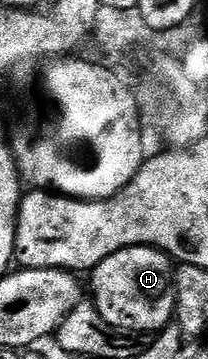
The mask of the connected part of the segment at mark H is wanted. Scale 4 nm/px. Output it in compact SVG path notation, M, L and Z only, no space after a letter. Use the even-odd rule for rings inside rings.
M126 247L125 249L121 249L117 253L105 257L105 261L98 263L90 272L89 278L91 278L91 287L89 283L90 294L91 291L95 294L95 296L93 296L95 308L101 313L101 317L105 317L105 321L109 321L109 325L113 325L121 332L130 333L132 331L145 331L148 333L159 333L176 318L175 300L177 298L177 267L171 256L165 254L157 247Z

